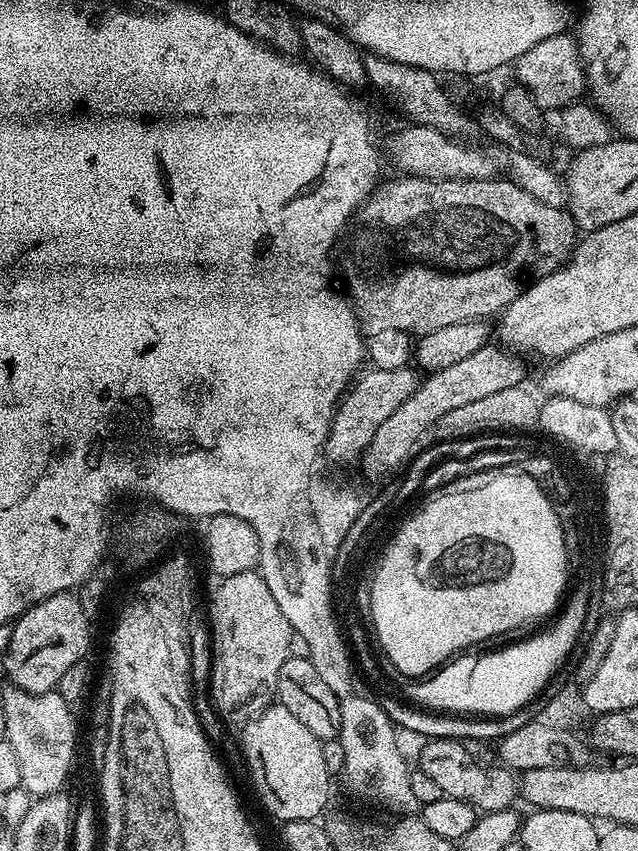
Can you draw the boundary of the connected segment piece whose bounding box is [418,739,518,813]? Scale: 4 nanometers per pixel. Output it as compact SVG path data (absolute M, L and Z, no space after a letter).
M429 739L425 744L428 745L420 752L419 771L430 774L431 780L444 795L464 800L481 813L506 810L515 805L515 800L518 800L518 784L512 781L511 771L487 772L458 740Z

